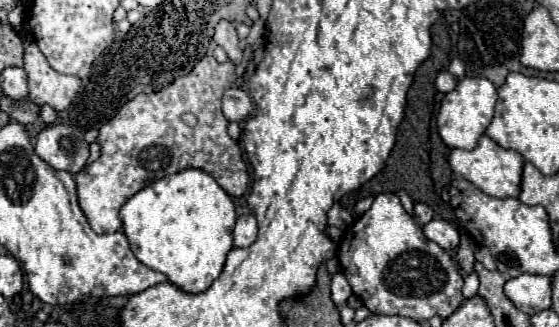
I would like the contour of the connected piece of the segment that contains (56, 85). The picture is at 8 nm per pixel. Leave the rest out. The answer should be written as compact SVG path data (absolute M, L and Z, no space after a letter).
M35 43L25 47L25 71L29 77L29 101L39 107L47 103L55 111L63 111L81 87L79 77L55 71Z

